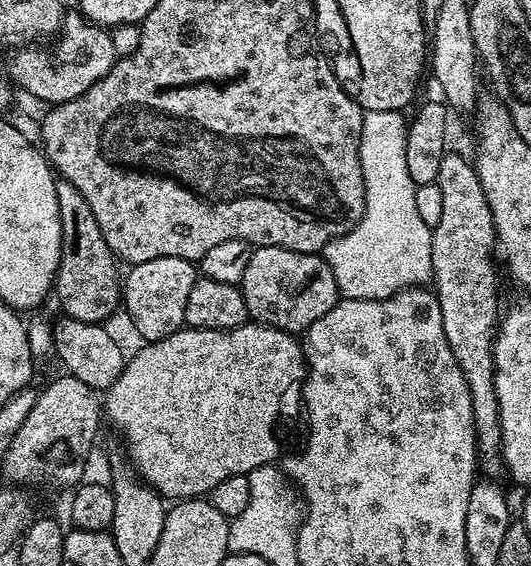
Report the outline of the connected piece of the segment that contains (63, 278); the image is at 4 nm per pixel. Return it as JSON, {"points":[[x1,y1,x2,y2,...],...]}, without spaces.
{"points":[[58,179,55,183,55,188,57,190,57,204,58,204,58,216,61,219,61,258,58,262,58,272,55,273,55,285,53,287,53,292,55,297,57,296,61,308,61,311,66,317,73,318,75,320,81,320,82,323,104,323,114,311,116,311,121,304,122,299,122,285,121,285,121,272,119,274,117,268,119,268,117,259,112,253,111,249,105,242,105,238,101,233,101,228,97,225,97,220,94,219,93,210,86,203,85,198,81,195,81,192,74,188,73,184,69,184,68,181,63,179]]}

